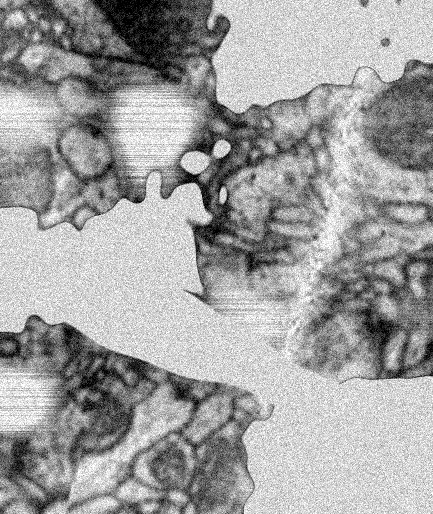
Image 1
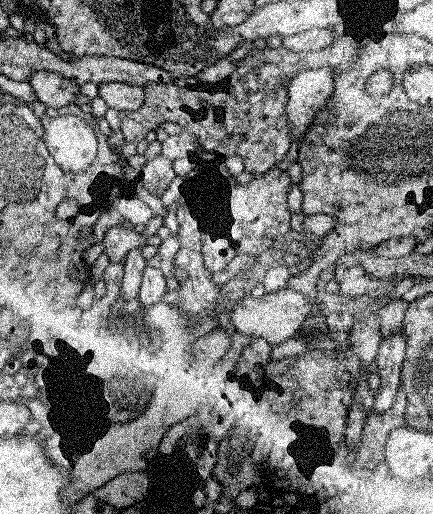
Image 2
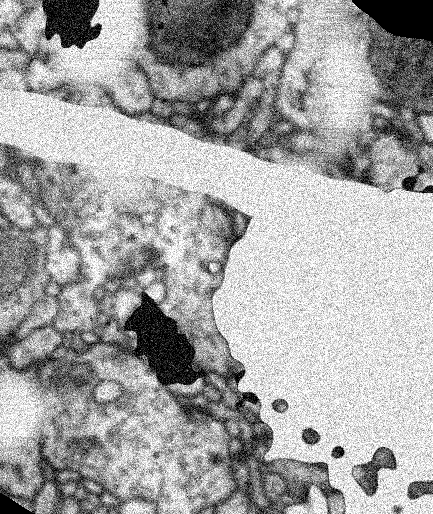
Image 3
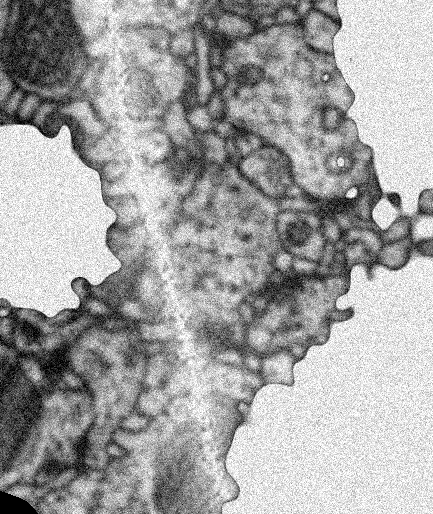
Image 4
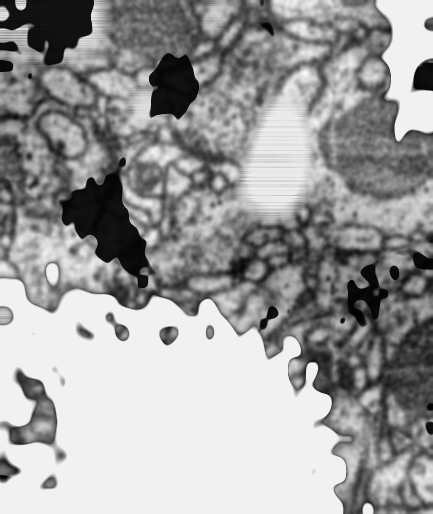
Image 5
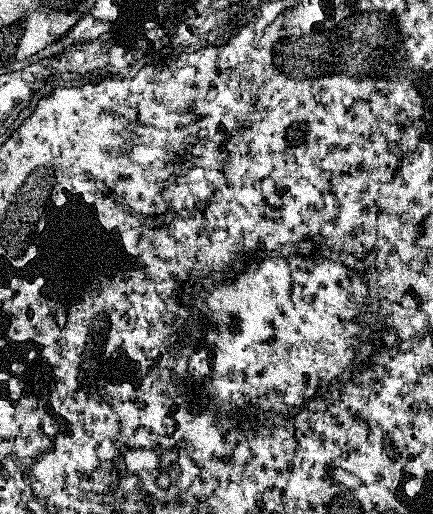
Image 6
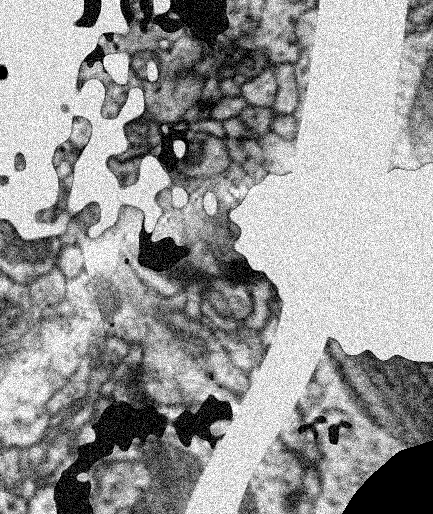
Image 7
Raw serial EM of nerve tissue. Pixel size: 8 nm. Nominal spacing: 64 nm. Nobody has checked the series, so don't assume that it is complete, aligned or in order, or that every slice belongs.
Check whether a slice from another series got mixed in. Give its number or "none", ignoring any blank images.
6

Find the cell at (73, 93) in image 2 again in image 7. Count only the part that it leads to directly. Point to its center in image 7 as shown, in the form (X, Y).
(262, 90)

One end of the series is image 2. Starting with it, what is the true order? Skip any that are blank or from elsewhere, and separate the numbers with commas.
2, 1, 5, 3, 4, 7

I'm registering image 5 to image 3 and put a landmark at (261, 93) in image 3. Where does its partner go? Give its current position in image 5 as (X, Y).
(325, 241)

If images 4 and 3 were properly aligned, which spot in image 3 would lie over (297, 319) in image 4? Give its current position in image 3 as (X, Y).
(131, 236)

